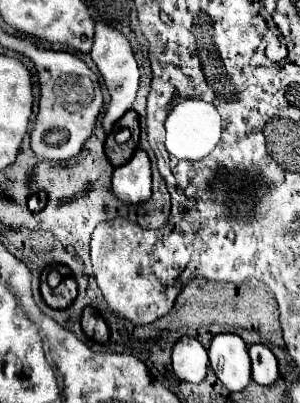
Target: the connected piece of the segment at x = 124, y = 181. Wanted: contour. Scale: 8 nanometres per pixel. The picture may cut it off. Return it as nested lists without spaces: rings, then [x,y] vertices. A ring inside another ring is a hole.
[[[141,147],[125,165],[115,169],[113,191],[125,203],[143,203],[151,197],[151,161]]]

